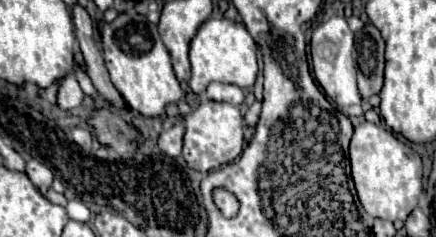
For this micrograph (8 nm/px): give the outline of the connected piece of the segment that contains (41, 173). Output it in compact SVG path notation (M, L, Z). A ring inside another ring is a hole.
M32 159L32 161L26 163L26 173L28 173L28 177L32 179L32 183L38 185L40 193L46 195L46 191L50 189L50 185L52 185L54 180L54 174L50 166L42 165L40 161Z

